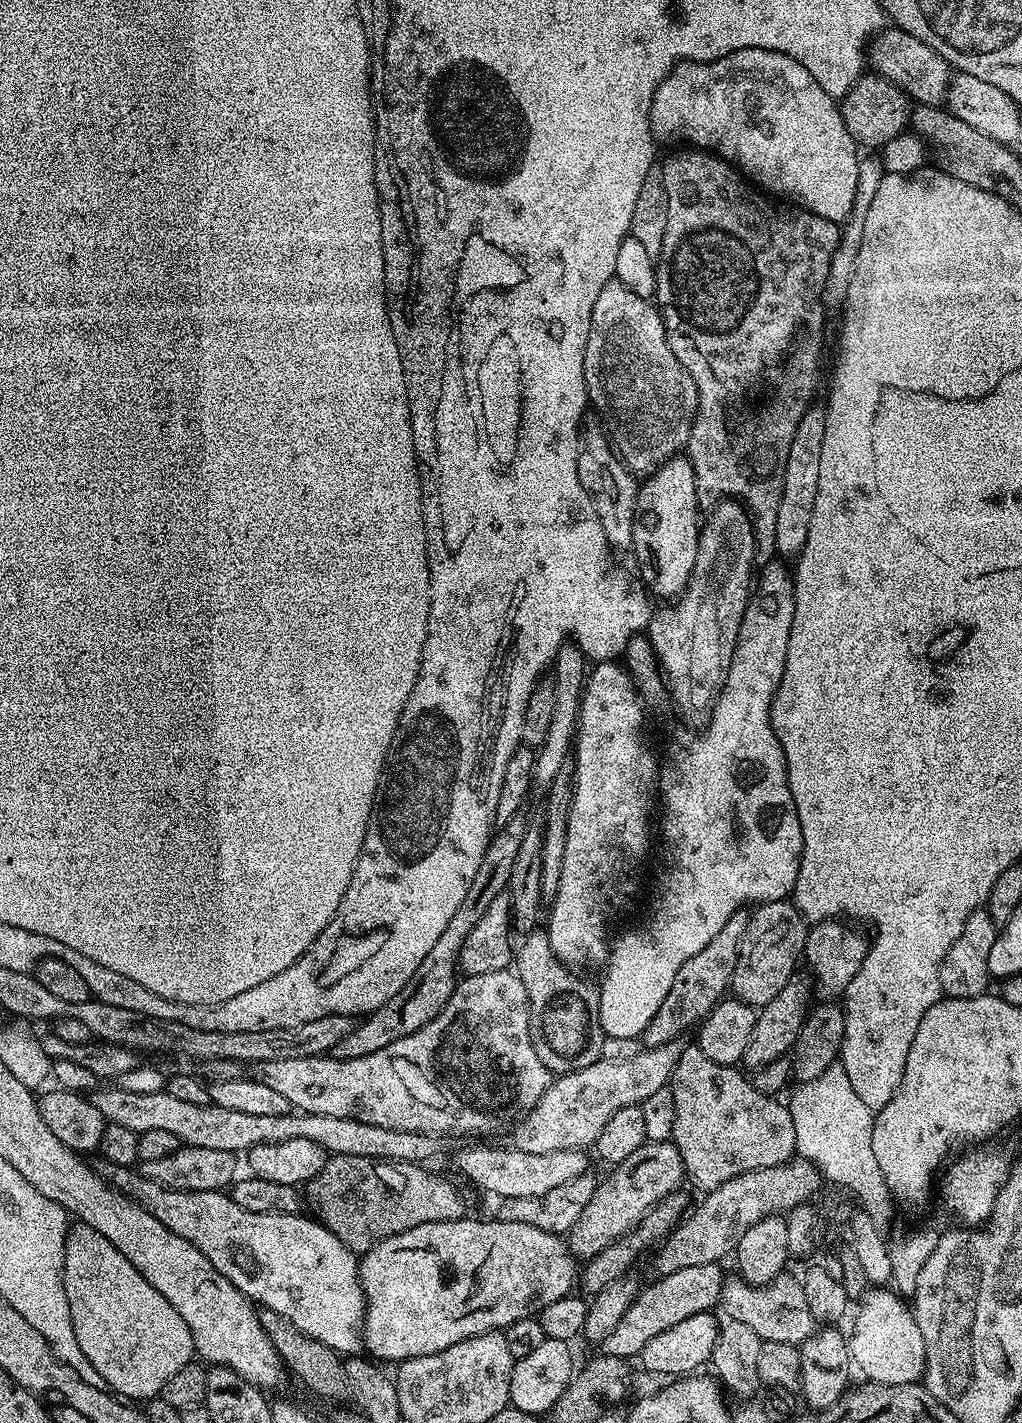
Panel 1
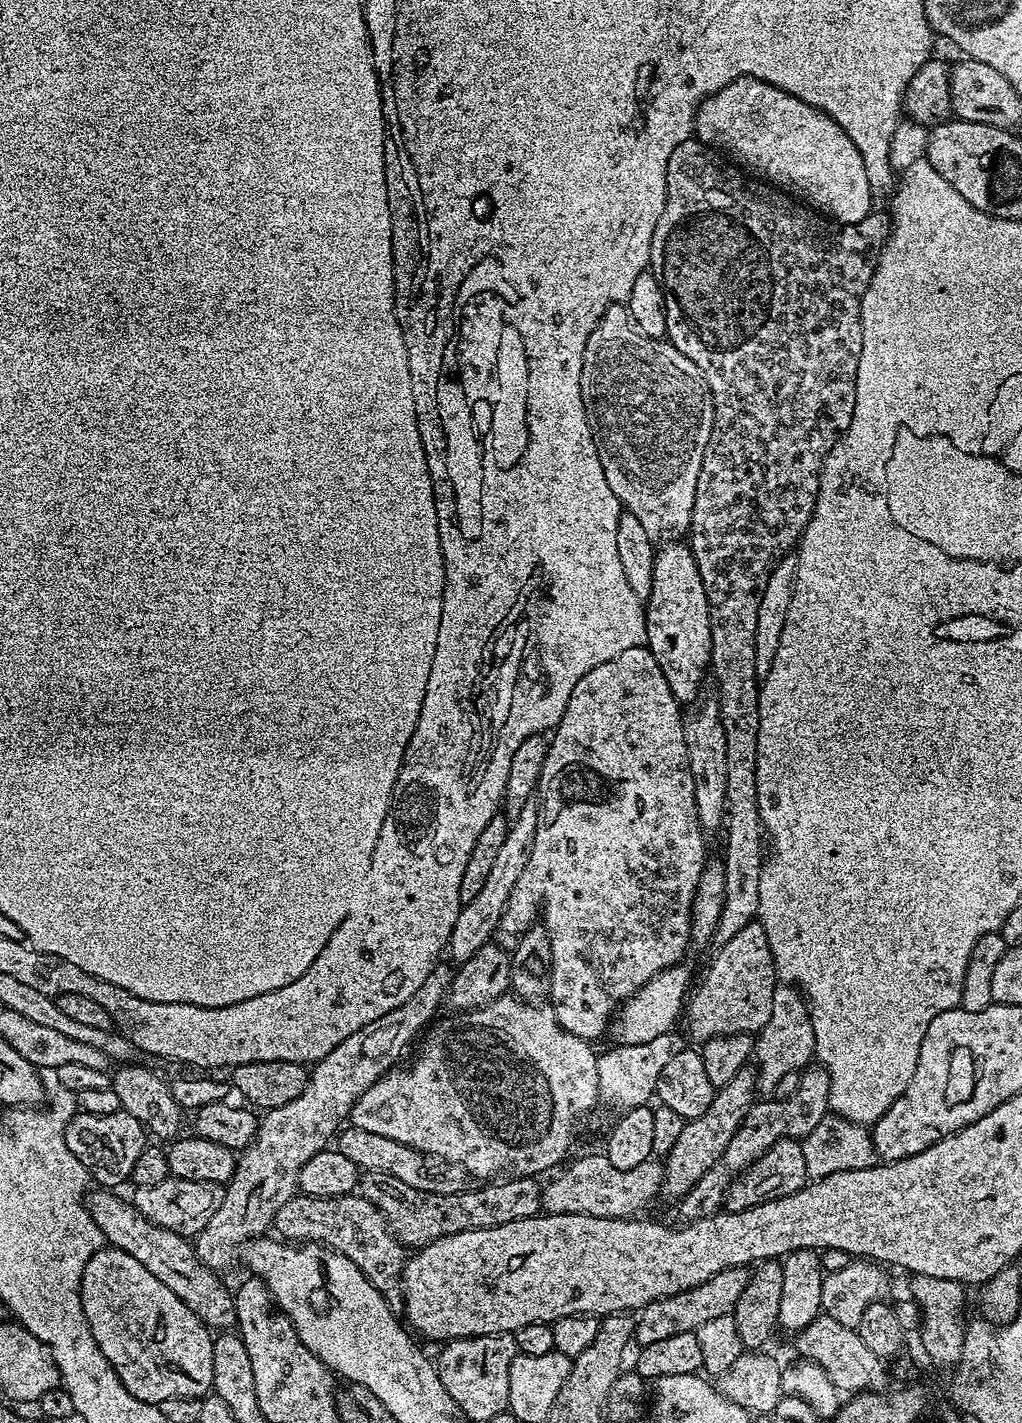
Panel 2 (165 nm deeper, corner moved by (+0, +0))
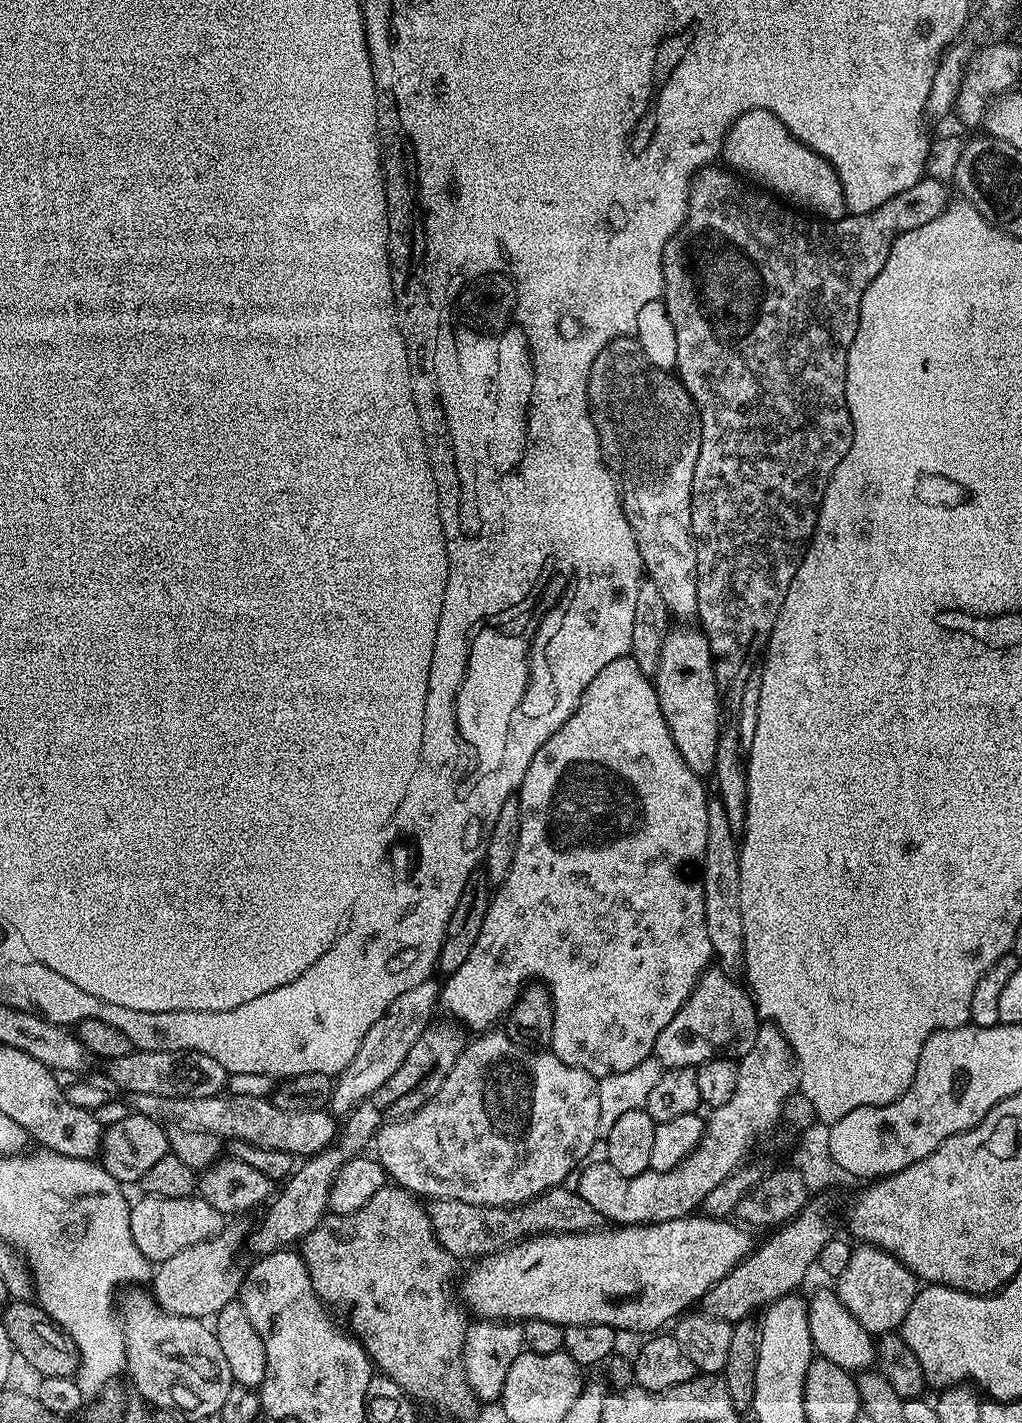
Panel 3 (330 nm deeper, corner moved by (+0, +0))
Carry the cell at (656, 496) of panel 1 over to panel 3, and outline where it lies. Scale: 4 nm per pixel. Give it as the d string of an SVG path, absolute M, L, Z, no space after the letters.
M676 626L669 631L666 642L662 644L662 658L654 677L658 702L666 718L674 746L694 770L704 778L716 771L716 755L720 745L720 700L722 693L716 685L716 666L712 663L712 651L708 637L699 627Z

